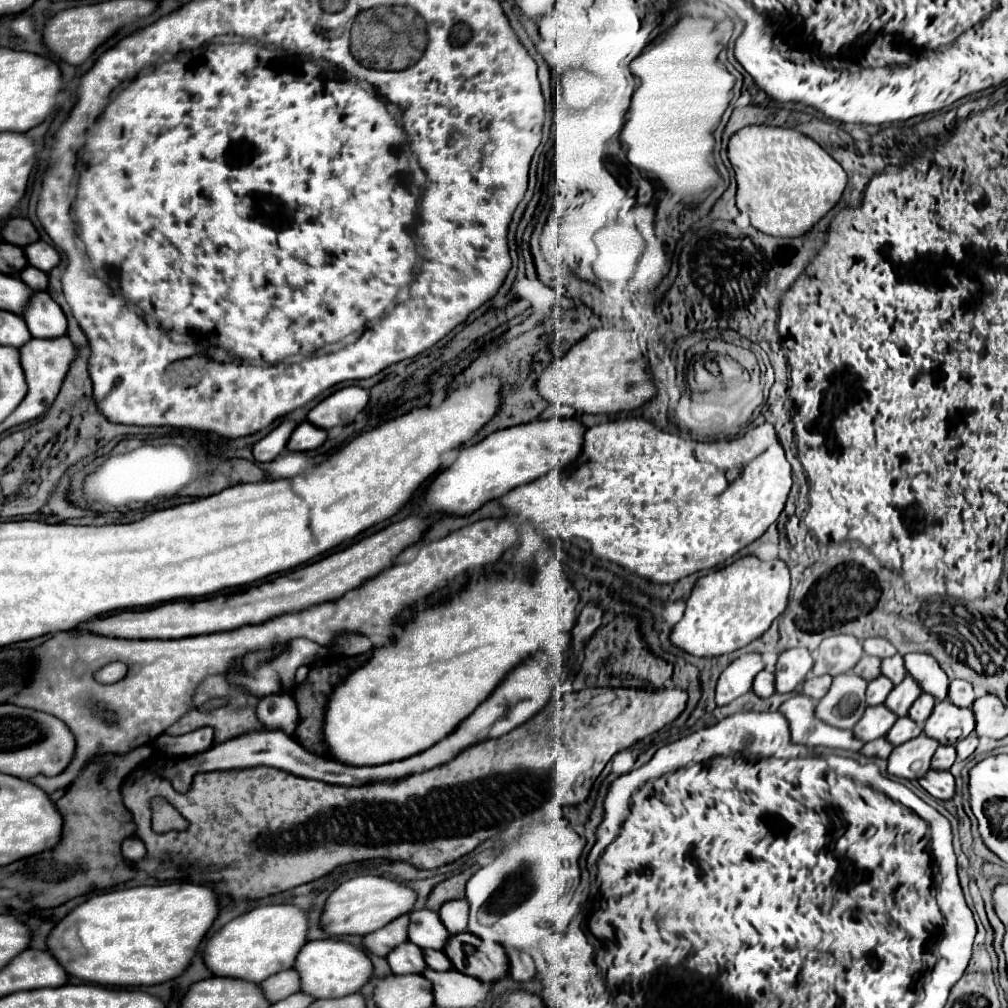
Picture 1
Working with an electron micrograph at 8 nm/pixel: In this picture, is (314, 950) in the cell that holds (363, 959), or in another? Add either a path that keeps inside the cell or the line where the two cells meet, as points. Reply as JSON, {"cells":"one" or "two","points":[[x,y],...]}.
{"cells":"one","points":[[336,949]]}

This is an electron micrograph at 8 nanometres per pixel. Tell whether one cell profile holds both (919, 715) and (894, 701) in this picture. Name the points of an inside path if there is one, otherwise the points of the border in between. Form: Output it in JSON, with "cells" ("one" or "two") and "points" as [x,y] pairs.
{"cells":"two","points":[[908,716],[908,712],[911,708],[911,705],[913,705],[913,703],[921,696],[922,692]]}

